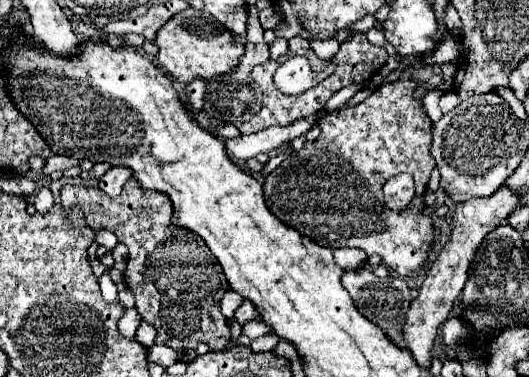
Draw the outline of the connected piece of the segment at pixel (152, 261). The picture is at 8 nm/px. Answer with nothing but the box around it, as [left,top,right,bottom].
[61,179,231,353]

